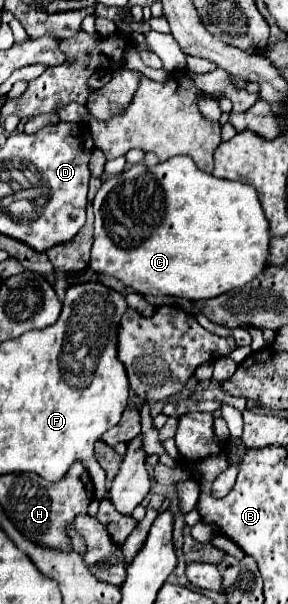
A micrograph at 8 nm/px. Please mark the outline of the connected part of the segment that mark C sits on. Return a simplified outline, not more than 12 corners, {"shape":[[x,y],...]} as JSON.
{"shape":[[179,155],[95,195],[93,271],[211,299],[265,269],[257,191]]}

